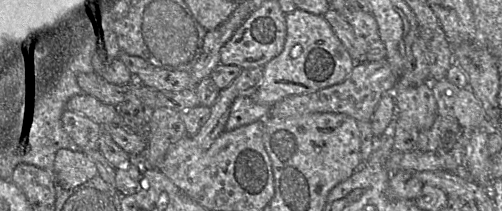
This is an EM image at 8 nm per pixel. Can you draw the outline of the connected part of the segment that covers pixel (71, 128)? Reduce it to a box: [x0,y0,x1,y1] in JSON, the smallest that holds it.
[62,109,102,150]

